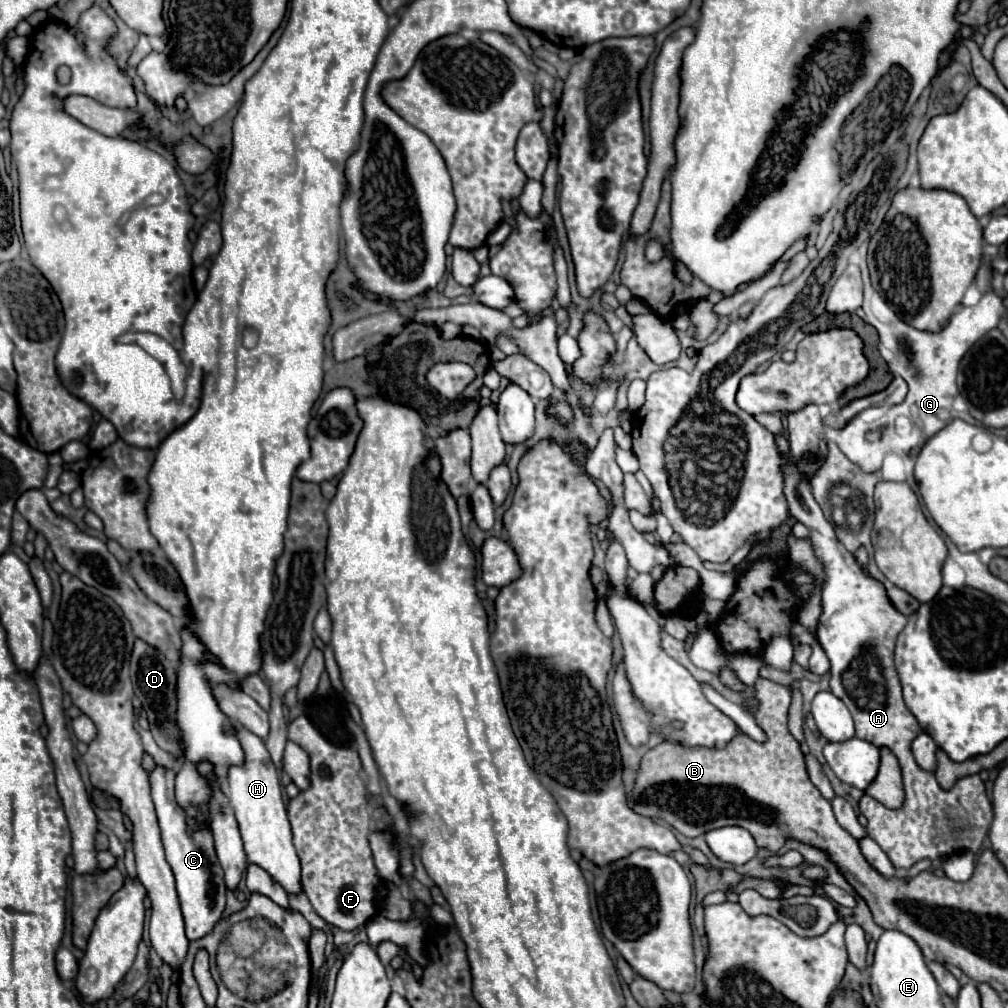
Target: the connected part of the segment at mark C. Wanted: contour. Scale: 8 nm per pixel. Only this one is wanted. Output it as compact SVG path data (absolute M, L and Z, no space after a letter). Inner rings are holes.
M157 766L149 780L151 780L151 796L153 796L155 812L159 818L161 840L165 846L165 858L175 874L175 884L177 884L179 900L181 900L187 938L199 940L213 932L215 924L223 918L223 910L225 910L225 882L223 882L221 864L215 856L213 836L209 828L203 824L203 816L199 816L201 820L199 830L191 830L187 826L185 812L175 802L175 770L165 770Z

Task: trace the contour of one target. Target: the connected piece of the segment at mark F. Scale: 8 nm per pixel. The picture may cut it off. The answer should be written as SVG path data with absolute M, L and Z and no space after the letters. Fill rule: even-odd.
M299 716L293 722L289 722L287 738L299 744L311 758L311 784L307 790L301 790L295 798L291 798L287 806L287 816L293 828L293 844L301 860L303 892L311 900L315 912L327 924L347 932L359 930L377 914L379 896L379 876L367 840L367 834L371 830L371 814L367 808L367 788L361 778L359 754L353 748L335 746L329 740L325 740L305 716Z

